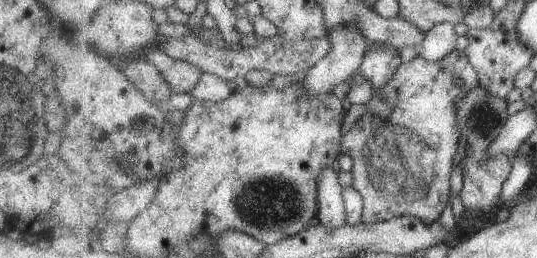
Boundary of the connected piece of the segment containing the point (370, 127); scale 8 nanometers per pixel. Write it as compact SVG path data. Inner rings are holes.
M455 49L451 54L448 54L440 61L430 61L418 54L412 61L403 63L396 70L394 77L386 85L381 87L378 93L380 93L389 103L393 104L394 107L390 116L382 118L372 113L364 114L352 125L352 128L345 134L341 143L341 153L348 155L353 160L351 171L353 175L352 185L363 195L365 208L363 211L363 218L361 219L362 222L365 224L373 224L400 216L414 216L415 218L420 218L425 224L431 224L440 219L440 215L444 213L444 209L448 207L450 202L450 177L452 177L452 173L454 173L454 155L456 155L456 151L458 151L458 143L460 143L461 137L461 127L458 123L457 116L457 105L473 87L479 85L479 81L478 72L470 63L465 50ZM456 77L464 79L463 85L458 85L458 83L456 83Z

